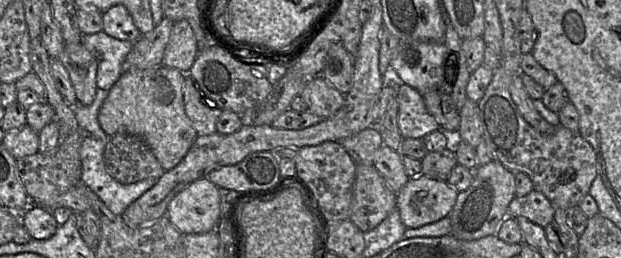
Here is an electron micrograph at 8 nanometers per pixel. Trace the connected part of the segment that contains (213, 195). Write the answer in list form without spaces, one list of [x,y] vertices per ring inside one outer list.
[[[207,177],[193,181],[170,201],[166,215],[183,235],[215,229],[220,220],[218,187]]]

